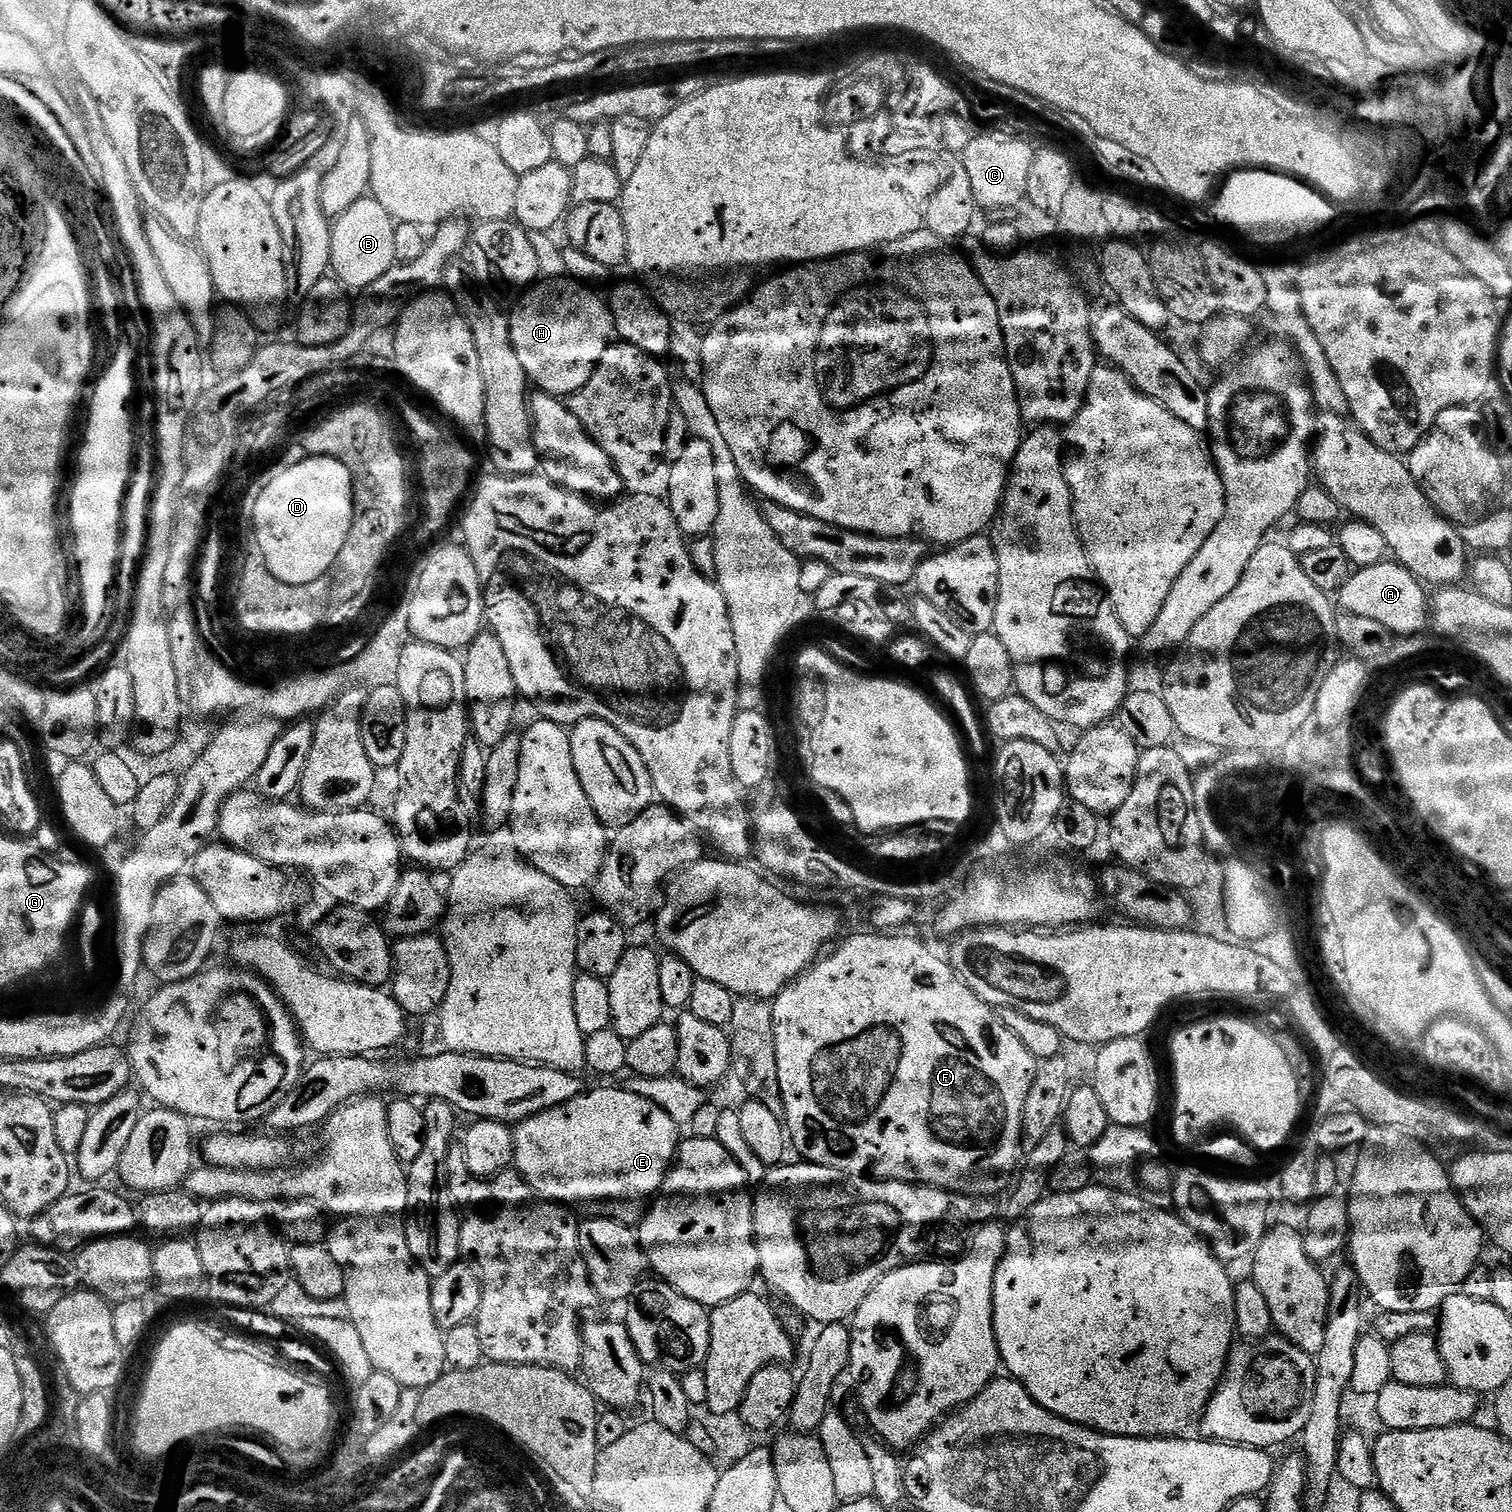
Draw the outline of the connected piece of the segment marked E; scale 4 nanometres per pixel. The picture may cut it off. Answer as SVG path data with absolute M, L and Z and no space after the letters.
M627 1087L596 1088L593 1092L585 1090L580 1093L578 1098L574 1098L570 1102L566 1102L562 1106L554 1106L554 1110L546 1110L542 1114L534 1114L529 1120L524 1120L522 1123L515 1125L514 1168L515 1171L520 1173L520 1177L533 1188L536 1194L543 1196L546 1200L565 1206L573 1206L572 1204L593 1204L597 1208L595 1210L597 1213L632 1226L643 1217L646 1211L646 1202L651 1201L659 1193L660 1187L664 1185L664 1180L668 1176L668 1170L675 1161L676 1150L682 1143L680 1132L681 1129L674 1122L674 1118L670 1118L670 1114L666 1114L666 1110L662 1110L658 1106L654 1106L654 1102L650 1102L646 1098L628 1091Z

